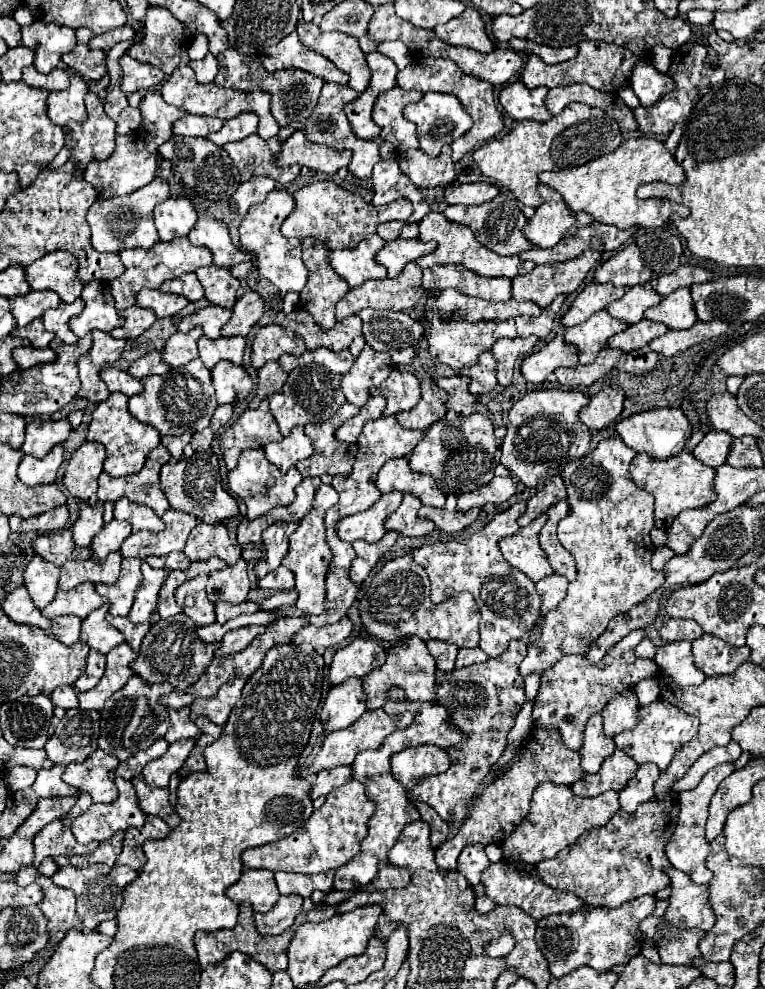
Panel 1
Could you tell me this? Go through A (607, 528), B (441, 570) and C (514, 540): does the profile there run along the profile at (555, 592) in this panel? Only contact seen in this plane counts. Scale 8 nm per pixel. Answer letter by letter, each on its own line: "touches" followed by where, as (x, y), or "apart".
A: touches (559, 603)
B: touches (540, 600)
C: touches (543, 577)

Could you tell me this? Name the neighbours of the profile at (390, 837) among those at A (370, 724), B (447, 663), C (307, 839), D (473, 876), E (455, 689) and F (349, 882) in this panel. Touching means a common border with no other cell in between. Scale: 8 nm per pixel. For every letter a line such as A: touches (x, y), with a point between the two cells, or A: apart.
A: touches (373, 748)
B: apart
C: touches (373, 811)
D: apart
E: touches (408, 798)
F: touches (372, 853)

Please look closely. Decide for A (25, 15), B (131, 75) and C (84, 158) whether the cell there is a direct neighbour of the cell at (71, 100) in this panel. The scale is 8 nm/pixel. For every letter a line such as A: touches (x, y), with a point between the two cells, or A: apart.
A: apart
B: apart
C: touches (85, 108)

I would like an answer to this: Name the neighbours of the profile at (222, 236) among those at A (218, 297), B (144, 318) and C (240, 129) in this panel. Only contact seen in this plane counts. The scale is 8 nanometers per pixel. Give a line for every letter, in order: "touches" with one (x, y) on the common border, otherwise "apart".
A: touches (221, 265)
B: apart
C: apart

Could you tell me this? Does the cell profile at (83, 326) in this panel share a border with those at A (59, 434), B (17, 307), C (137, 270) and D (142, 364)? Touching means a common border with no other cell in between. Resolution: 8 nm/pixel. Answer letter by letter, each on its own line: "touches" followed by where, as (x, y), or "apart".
A: apart
B: apart
C: touches (113, 298)
D: apart

